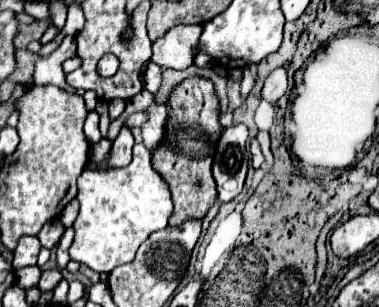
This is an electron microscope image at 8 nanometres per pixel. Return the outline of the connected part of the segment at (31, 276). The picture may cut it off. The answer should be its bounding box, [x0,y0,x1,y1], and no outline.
[17,265,41,290]

